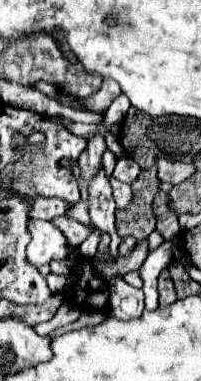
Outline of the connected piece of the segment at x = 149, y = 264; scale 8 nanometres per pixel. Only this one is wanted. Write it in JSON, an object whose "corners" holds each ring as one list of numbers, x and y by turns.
{"corners":[[164,242,154,252,150,252,144,264,140,266,140,276,144,282,142,292,146,296,146,310,158,308,158,276,164,268,170,266,170,262,172,262,172,244]]}

